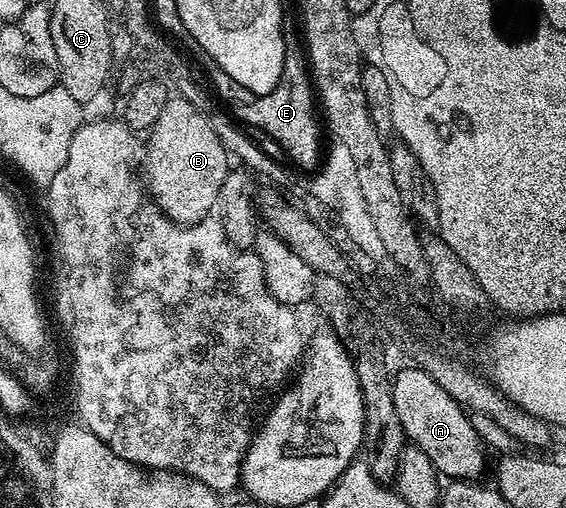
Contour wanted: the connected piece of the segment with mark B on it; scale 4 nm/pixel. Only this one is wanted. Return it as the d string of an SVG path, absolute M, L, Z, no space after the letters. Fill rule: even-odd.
M178 96L168 97L165 108L161 108L161 114L157 116L157 122L151 126L149 137L151 137L151 186L149 182L149 193L151 200L156 202L163 213L169 215L175 222L179 222L183 226L192 226L194 222L200 222L202 218L208 217L215 210L215 201L221 192L221 184L225 184L225 176L229 172L229 155L227 150L222 146L221 140L218 139L217 132L212 126L212 119L202 114L203 111L198 105L187 102L186 99Z

